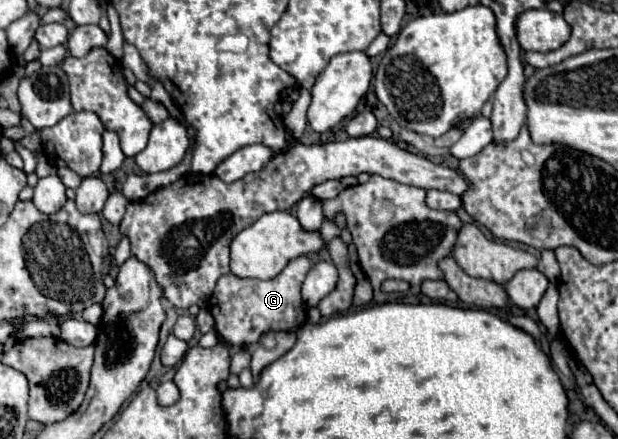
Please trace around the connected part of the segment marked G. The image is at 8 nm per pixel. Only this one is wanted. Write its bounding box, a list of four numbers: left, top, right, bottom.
[207,256,311,346]

